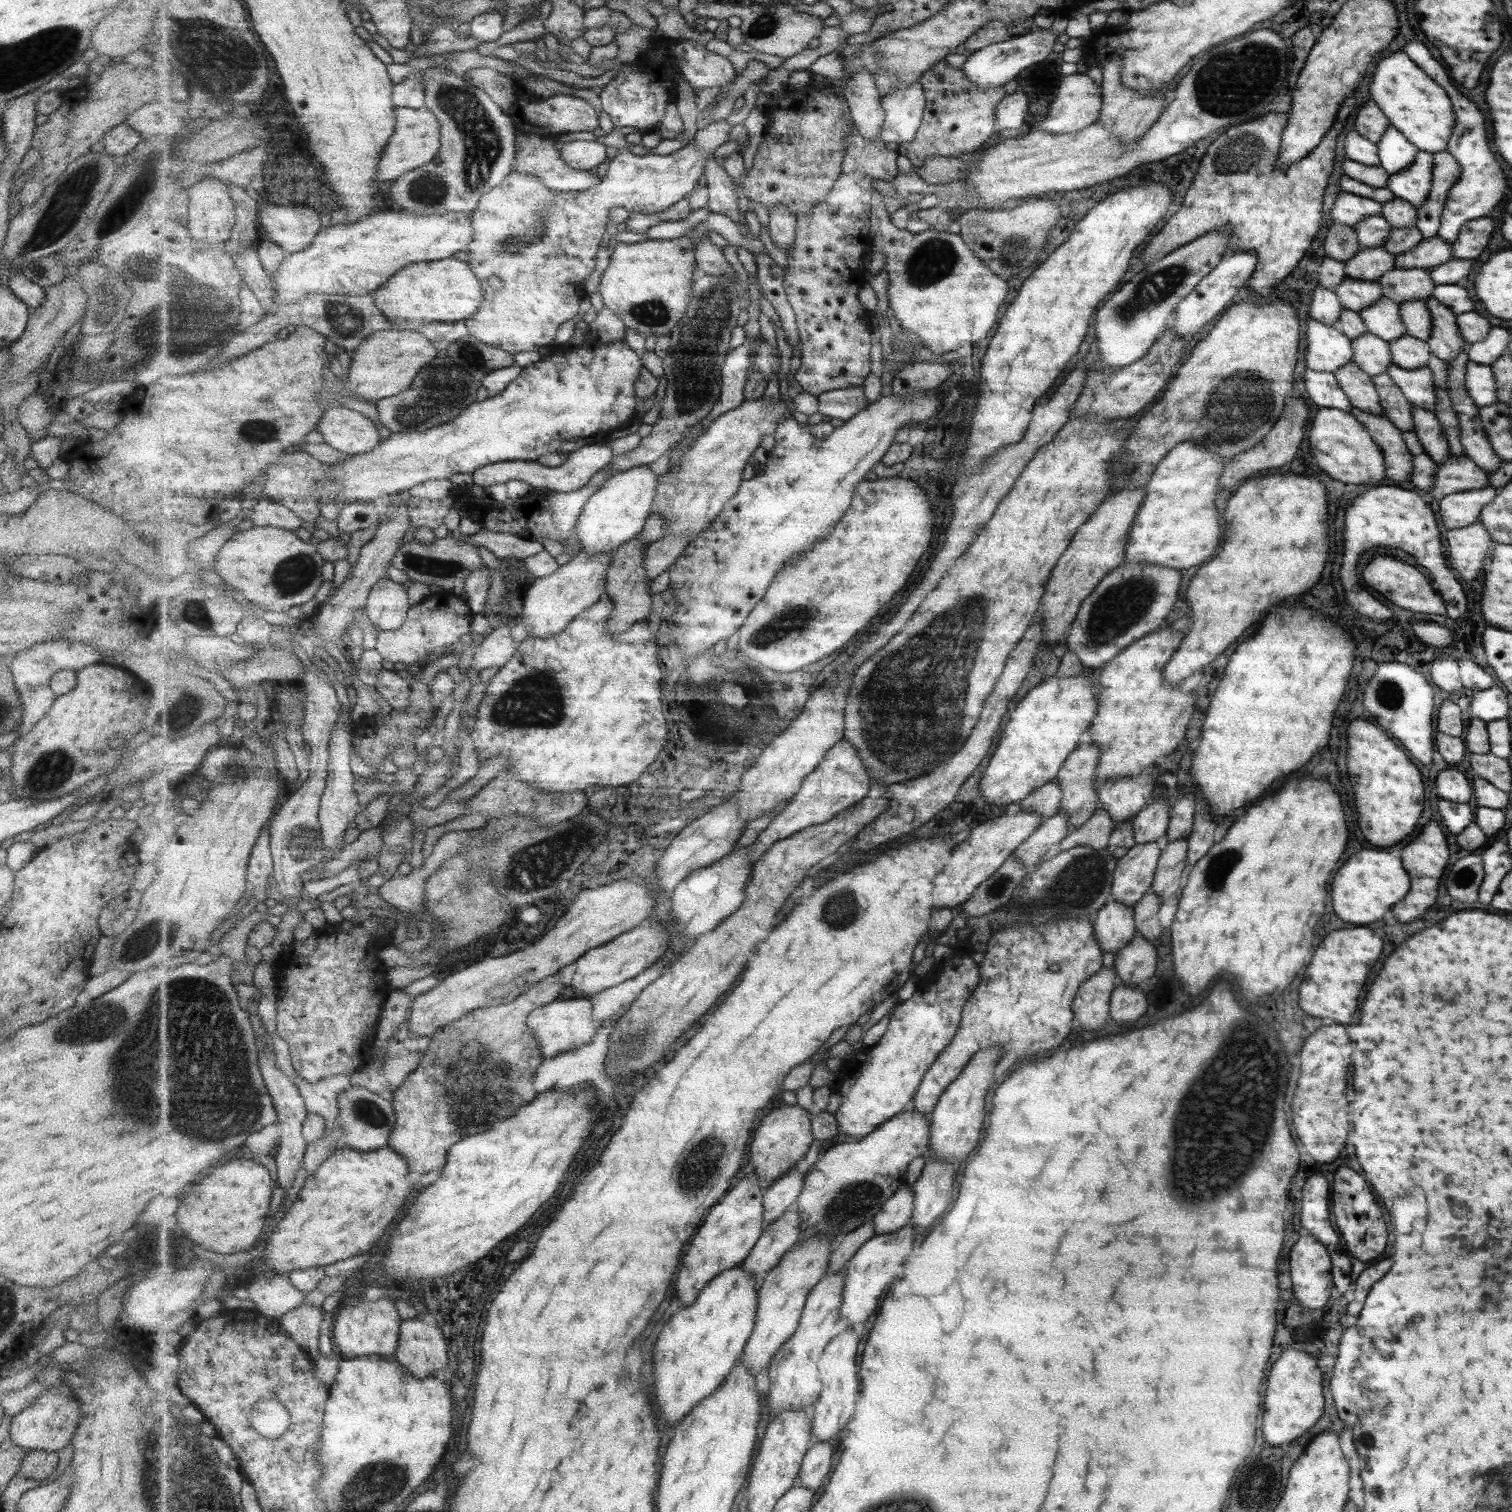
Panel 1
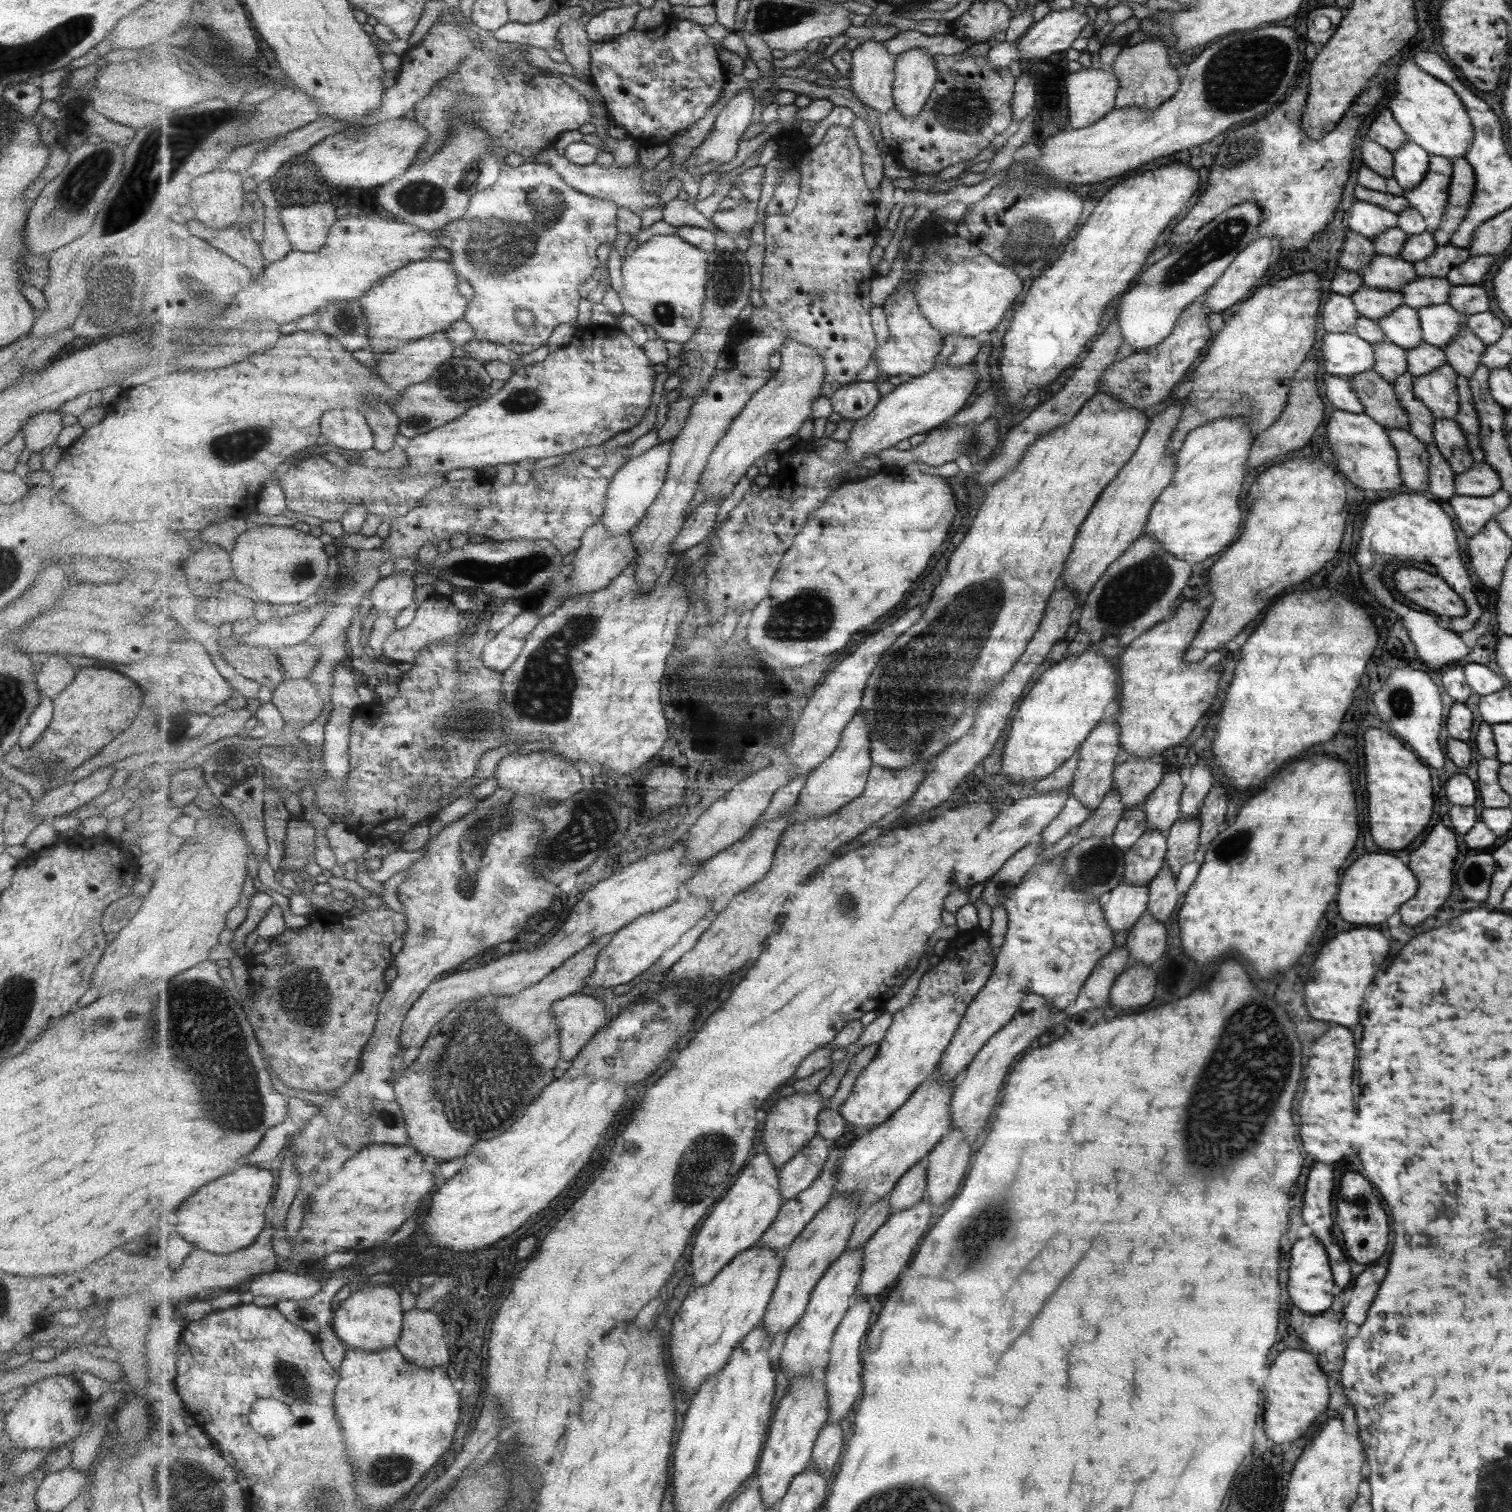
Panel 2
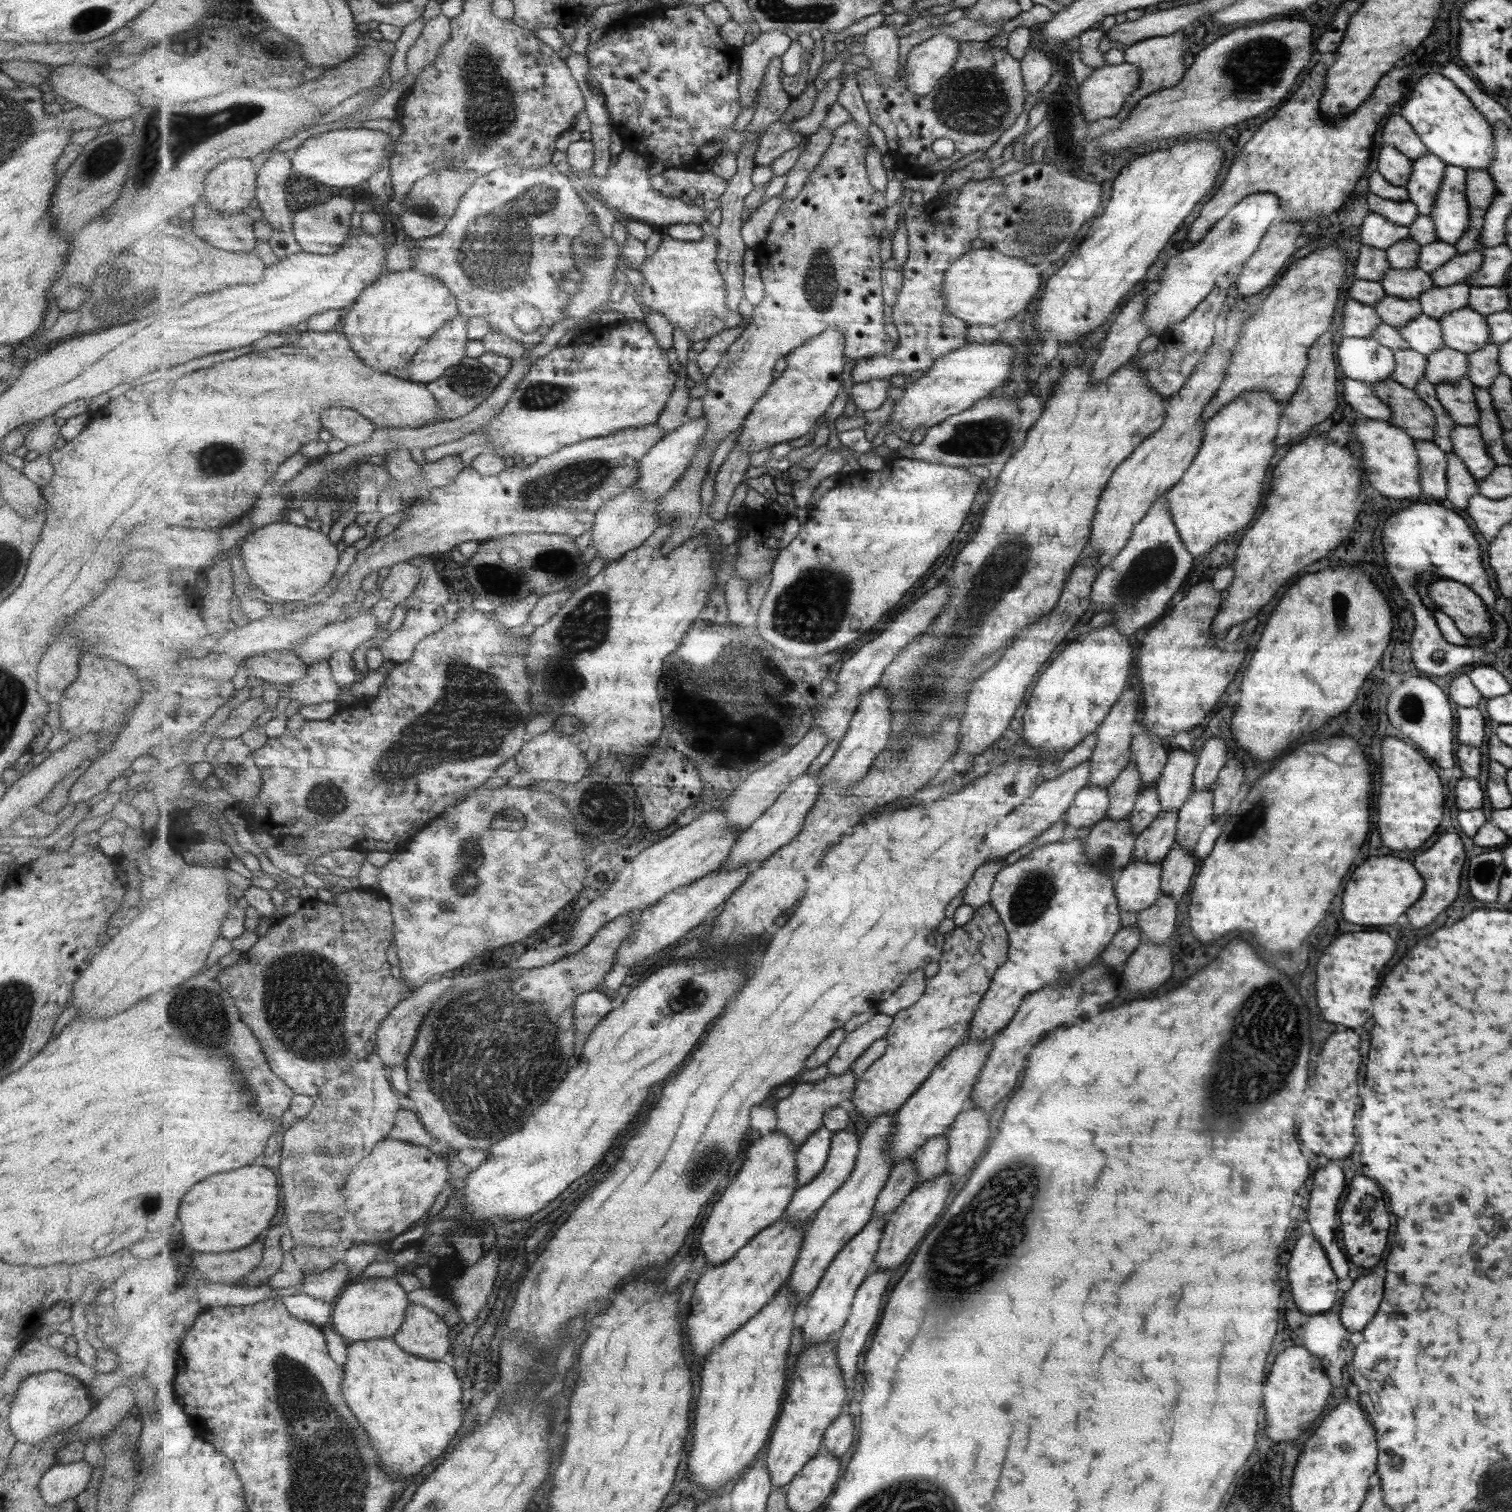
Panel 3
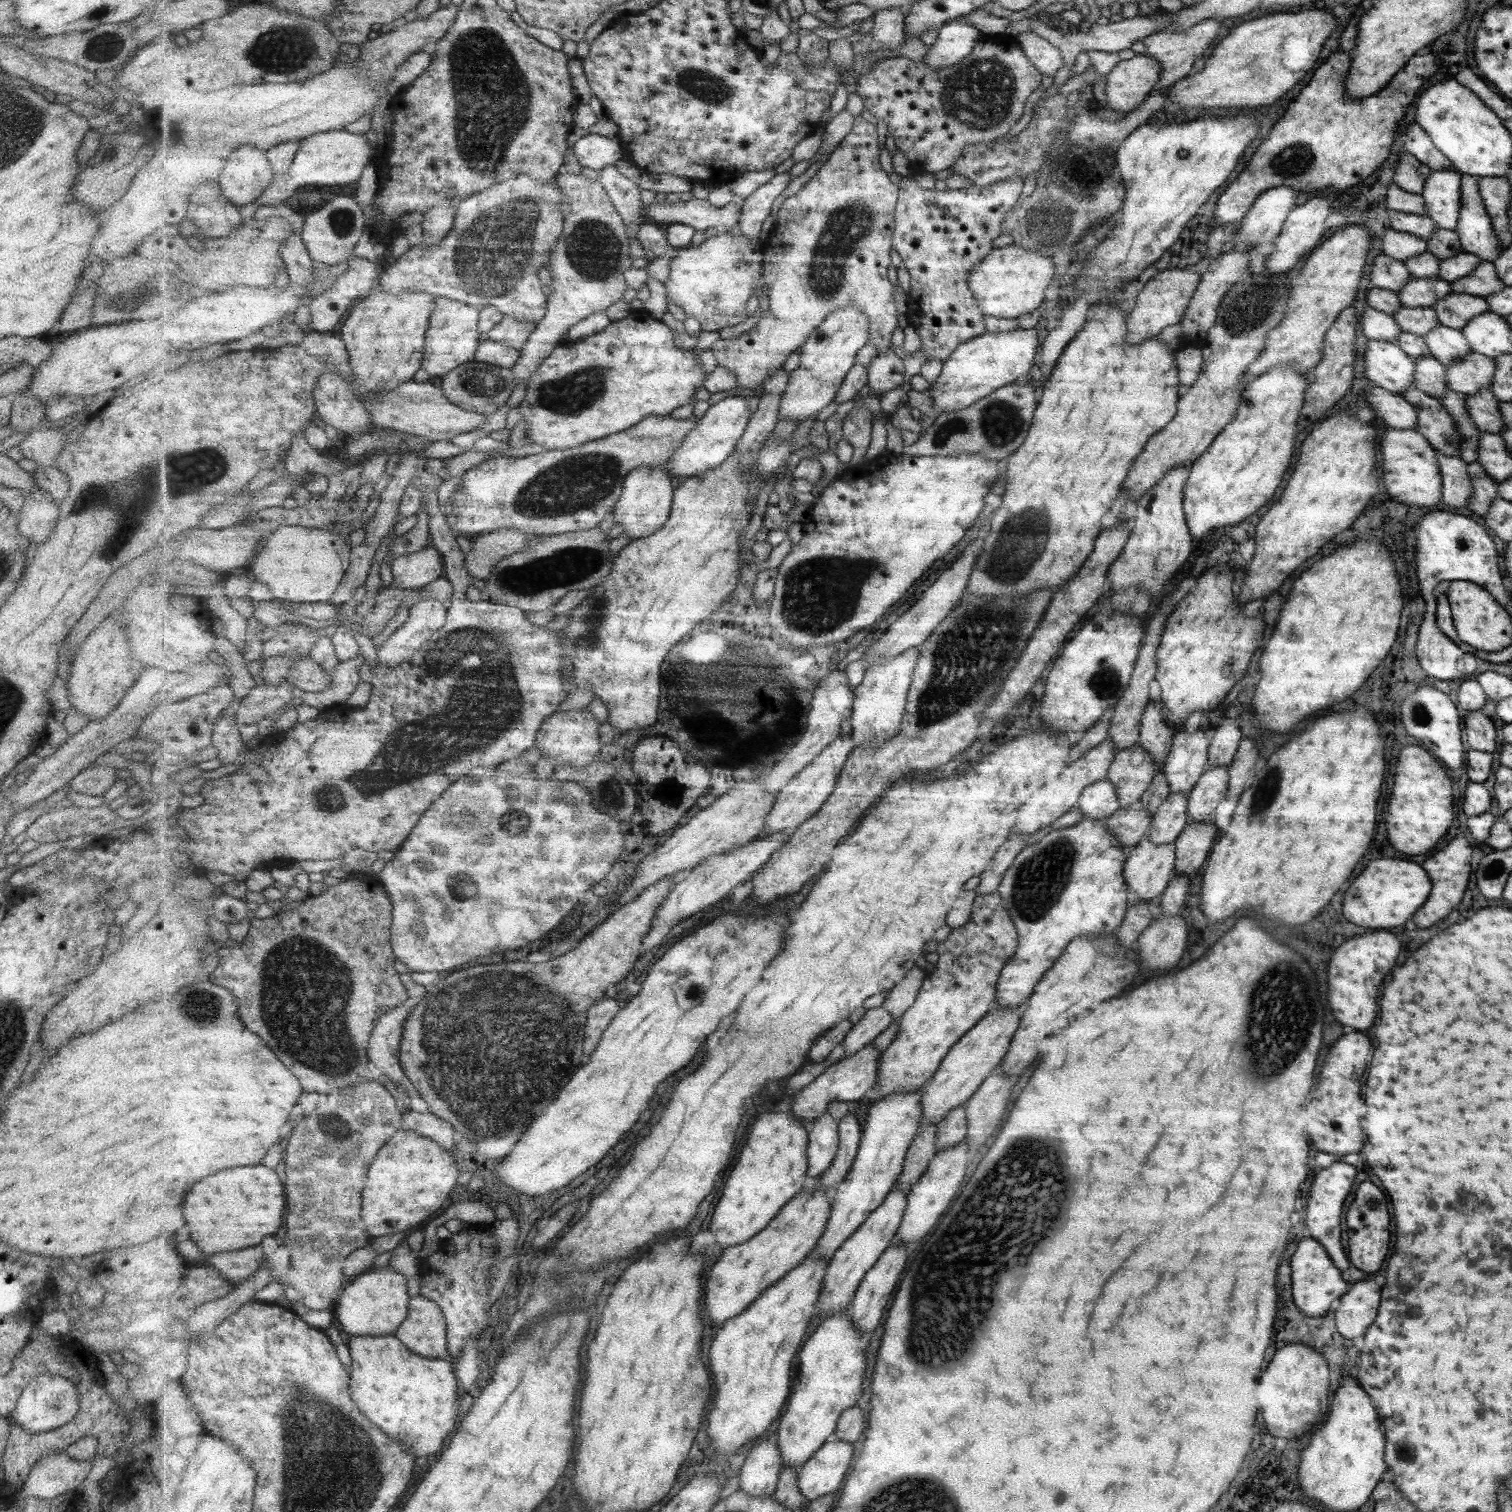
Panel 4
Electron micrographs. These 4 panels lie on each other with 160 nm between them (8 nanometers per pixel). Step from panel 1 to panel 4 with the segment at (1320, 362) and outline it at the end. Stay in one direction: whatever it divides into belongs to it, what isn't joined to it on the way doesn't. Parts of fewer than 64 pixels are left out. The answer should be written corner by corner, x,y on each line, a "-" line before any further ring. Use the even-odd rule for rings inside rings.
1368,340
1365,352
1365,378
1375,387
1400,394
1414,385
1415,360
1399,345
1381,340

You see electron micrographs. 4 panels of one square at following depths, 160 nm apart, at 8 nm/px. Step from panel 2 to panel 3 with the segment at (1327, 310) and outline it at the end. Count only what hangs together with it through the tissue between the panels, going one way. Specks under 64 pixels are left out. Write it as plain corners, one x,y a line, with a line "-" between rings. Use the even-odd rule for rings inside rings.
1347,298
1343,307
1343,318
1337,324
1336,330
1345,338
1368,338
1373,328
1382,320
1372,306
1361,304

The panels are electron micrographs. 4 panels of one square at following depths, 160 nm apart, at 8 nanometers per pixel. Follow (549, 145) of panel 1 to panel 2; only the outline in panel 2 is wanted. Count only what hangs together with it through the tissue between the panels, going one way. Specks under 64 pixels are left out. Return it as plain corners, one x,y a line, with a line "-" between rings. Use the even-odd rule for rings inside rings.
553,146
544,149
544,151
538,154
536,158
533,158
531,162
551,165
558,171
569,186
574,187
575,190
581,191
583,196
612,200
613,202
617,202
620,208
626,208
639,215
645,208
655,208
657,204
661,204
661,196
655,196
655,194
649,194
649,192
643,190
642,172
637,167
625,168
613,164
610,167
603,168
603,166
597,163
579,166
571,162
565,155
563,157
559,156

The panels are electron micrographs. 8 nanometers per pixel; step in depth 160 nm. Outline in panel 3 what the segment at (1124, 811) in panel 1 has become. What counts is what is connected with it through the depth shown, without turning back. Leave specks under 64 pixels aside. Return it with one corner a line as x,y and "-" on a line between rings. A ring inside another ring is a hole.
1140,729
1136,731
1134,741
1131,743
1131,760
1129,764
1137,767
1140,778
1142,779
1142,789
1154,786
1161,777
1163,767
1166,765
1165,750
1163,750
1163,746
1155,740
1155,737
1147,736
1147,732

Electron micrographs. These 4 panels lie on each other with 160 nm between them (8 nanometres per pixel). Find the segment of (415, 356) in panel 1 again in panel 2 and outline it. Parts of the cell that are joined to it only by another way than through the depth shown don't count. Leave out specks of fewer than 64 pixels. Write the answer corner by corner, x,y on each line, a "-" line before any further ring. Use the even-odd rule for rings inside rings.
445,331
428,335
426,338
398,346
392,352
373,355
377,360
375,372
393,390
405,391
409,385
427,382
439,367
453,358
455,347

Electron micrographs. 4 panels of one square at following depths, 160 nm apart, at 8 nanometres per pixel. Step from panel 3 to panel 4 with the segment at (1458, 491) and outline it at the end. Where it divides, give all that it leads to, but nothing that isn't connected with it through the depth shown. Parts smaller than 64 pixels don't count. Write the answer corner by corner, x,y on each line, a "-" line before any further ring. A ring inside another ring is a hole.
1475,461
1467,465
1467,472
1472,478
1472,495
1465,507
1483,518
1491,501
1498,497
1498,482
1487,476

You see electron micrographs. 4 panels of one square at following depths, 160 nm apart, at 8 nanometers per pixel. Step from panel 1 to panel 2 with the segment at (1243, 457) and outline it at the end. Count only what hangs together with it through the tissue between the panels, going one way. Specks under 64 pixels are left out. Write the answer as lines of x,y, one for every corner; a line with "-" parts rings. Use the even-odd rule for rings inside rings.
1311,349
1307,354
1307,360
1302,362
1294,374
1294,381
1290,384
1289,397
1286,400
1286,409
1282,410
1282,414
1273,425
1269,425
1265,430
1256,434
1246,462
1248,470
1271,460
1278,454
1285,454
1289,450
1294,451
1305,446
1307,440
1313,436
1315,428
1321,424
1325,406
1319,397
1319,390
1317,390
1317,374
1321,368
1317,365
1315,358
1315,350

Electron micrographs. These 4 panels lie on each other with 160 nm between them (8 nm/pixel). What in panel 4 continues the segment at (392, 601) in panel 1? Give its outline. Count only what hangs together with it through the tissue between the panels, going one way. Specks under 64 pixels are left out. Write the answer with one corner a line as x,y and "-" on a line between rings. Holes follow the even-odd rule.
431,541
418,552
394,559
391,568
393,585
401,589
421,589
445,576
444,558

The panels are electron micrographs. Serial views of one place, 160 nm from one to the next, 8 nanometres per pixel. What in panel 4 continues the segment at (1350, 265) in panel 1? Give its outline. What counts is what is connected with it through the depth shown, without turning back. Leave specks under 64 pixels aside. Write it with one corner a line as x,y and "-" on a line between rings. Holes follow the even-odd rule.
1412,277
1397,294
1402,306
1427,308
1451,292
1450,284
1439,278

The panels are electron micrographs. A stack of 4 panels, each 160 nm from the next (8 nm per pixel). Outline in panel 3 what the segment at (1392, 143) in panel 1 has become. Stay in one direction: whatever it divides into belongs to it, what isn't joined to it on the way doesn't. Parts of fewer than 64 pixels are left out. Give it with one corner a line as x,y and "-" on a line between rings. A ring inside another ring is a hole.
1429,152
1413,160
1410,181
1405,190
1409,201
1417,207
1418,214
1427,215
1432,211
1446,165
1442,159

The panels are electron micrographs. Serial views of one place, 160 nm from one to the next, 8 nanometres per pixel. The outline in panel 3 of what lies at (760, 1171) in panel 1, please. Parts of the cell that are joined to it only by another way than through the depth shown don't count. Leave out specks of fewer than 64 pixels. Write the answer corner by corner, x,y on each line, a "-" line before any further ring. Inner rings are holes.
851,1070
839,1076
830,1072
822,1081
798,1084
793,1088
792,1094
780,1099
775,1107
778,1116
777,1132
789,1136
791,1142
799,1148
823,1126
825,1113
829,1109
838,1107
843,1100
852,1100
858,1079
856,1072

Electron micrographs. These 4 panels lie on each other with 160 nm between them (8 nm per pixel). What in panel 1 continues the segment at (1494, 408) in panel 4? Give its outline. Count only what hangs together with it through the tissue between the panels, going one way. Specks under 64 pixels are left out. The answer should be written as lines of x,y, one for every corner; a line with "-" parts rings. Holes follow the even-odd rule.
1392,364
1386,373
1412,406
1426,411
1434,410
1437,397
1432,374
1427,367
1405,370

